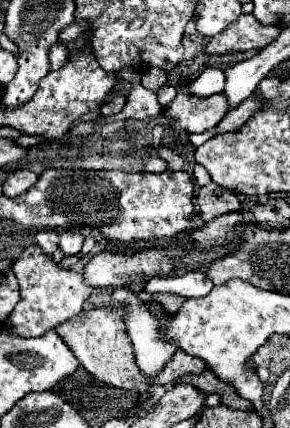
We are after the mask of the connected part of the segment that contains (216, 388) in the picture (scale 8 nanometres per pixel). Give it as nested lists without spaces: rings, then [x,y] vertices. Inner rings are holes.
[[[205,370],[205,372],[201,372],[201,374],[191,374],[191,376],[183,376],[183,378],[179,378],[175,384],[179,384],[179,382],[185,382],[185,384],[191,384],[191,386],[195,386],[201,394],[205,394],[205,396],[209,396],[209,394],[219,394],[221,396],[221,404],[225,404],[225,406],[231,406],[231,386],[229,384],[225,384],[225,382],[221,382],[215,374],[211,374],[211,370]]]

